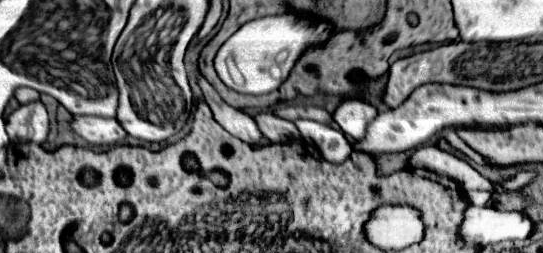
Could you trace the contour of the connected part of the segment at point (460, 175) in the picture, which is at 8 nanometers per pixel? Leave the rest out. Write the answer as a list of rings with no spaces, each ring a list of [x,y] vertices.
[[[432,145],[418,147],[410,157],[410,165],[424,167],[438,175],[450,177],[456,183],[460,183],[464,191],[470,191],[470,189],[480,189],[480,191],[490,191],[490,193],[496,191],[494,185],[486,177],[482,177],[476,169],[472,169],[466,161],[458,159],[452,153],[440,151],[438,147],[432,147]]]

